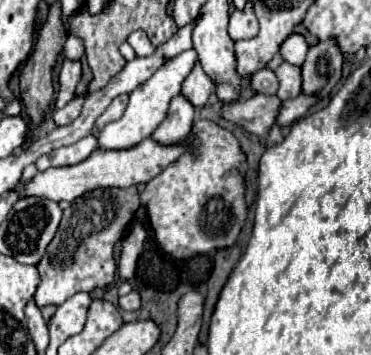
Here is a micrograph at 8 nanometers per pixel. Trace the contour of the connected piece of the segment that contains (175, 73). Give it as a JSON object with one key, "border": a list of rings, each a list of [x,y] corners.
{"border":[[[194,48],[184,50],[180,56],[172,58],[162,68],[158,68],[144,84],[140,84],[138,88],[134,88],[130,92],[130,102],[128,102],[126,112],[122,114],[122,118],[106,124],[98,132],[98,150],[128,150],[128,148],[138,146],[144,138],[152,136],[152,132],[166,118],[166,110],[168,110],[170,100],[180,92],[182,82],[188,76],[188,72],[192,70],[192,66],[194,66],[196,60],[198,60],[198,54],[196,54]]]}

